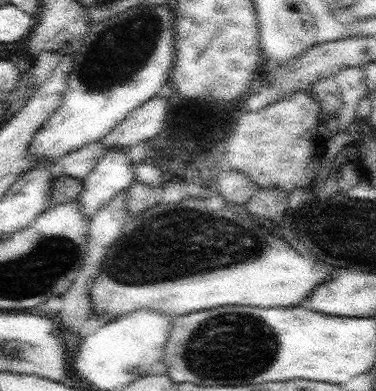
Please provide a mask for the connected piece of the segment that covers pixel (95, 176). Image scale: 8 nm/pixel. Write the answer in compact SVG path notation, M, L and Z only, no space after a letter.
M111 148L103 154L97 168L83 180L83 192L77 198L85 214L93 218L117 192L131 188L135 182L131 164L129 148Z

